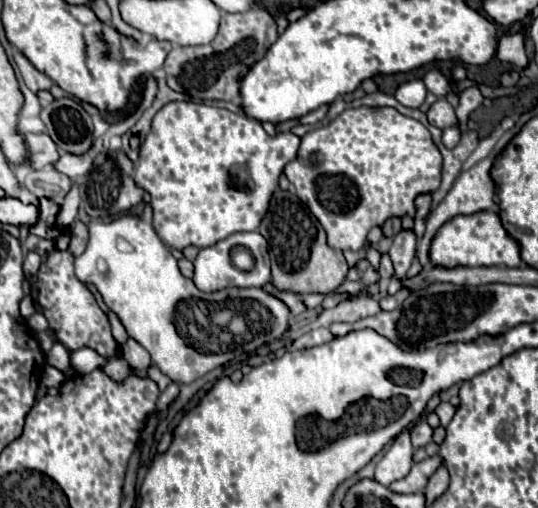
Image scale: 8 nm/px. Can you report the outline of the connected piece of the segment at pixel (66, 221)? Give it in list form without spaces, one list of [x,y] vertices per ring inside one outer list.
[[[73,183],[73,185],[71,185],[71,191],[65,195],[63,207],[61,207],[59,215],[57,215],[57,225],[59,225],[59,229],[65,229],[65,227],[71,227],[71,225],[73,225],[73,221],[75,221],[75,217],[77,217],[79,201],[81,201],[81,197],[79,197],[79,185]]]

